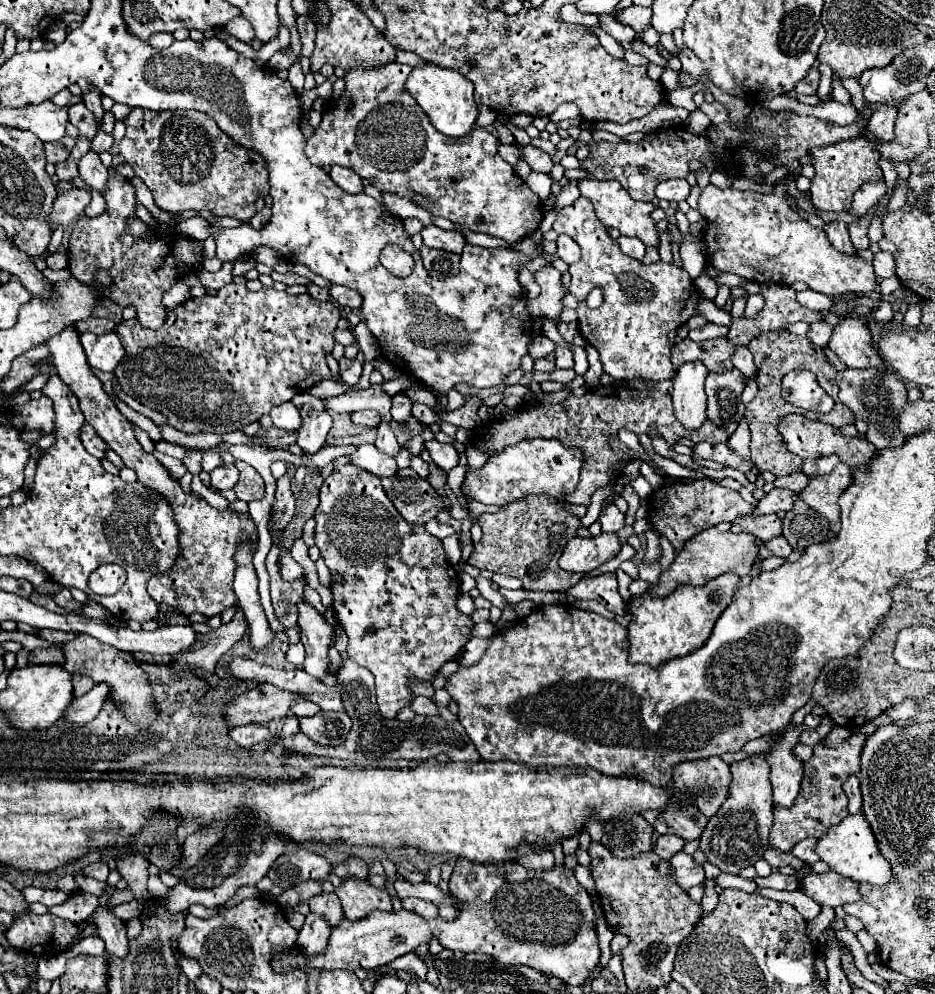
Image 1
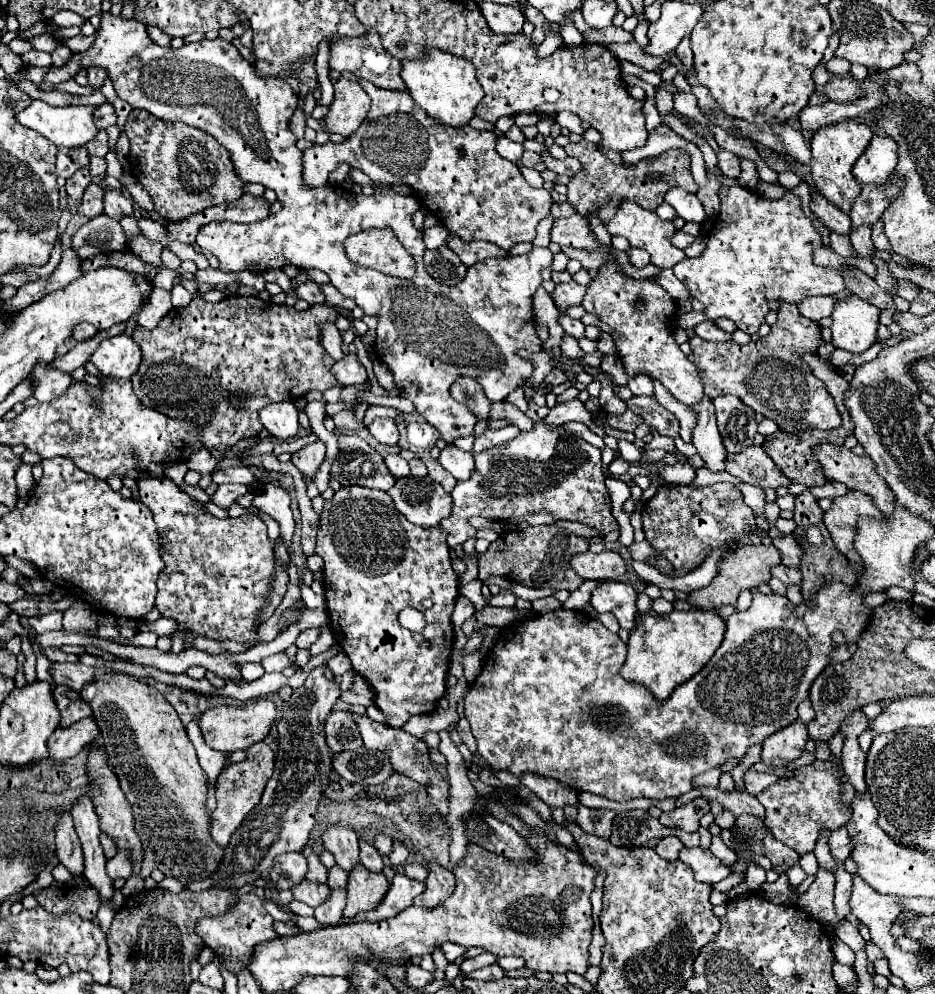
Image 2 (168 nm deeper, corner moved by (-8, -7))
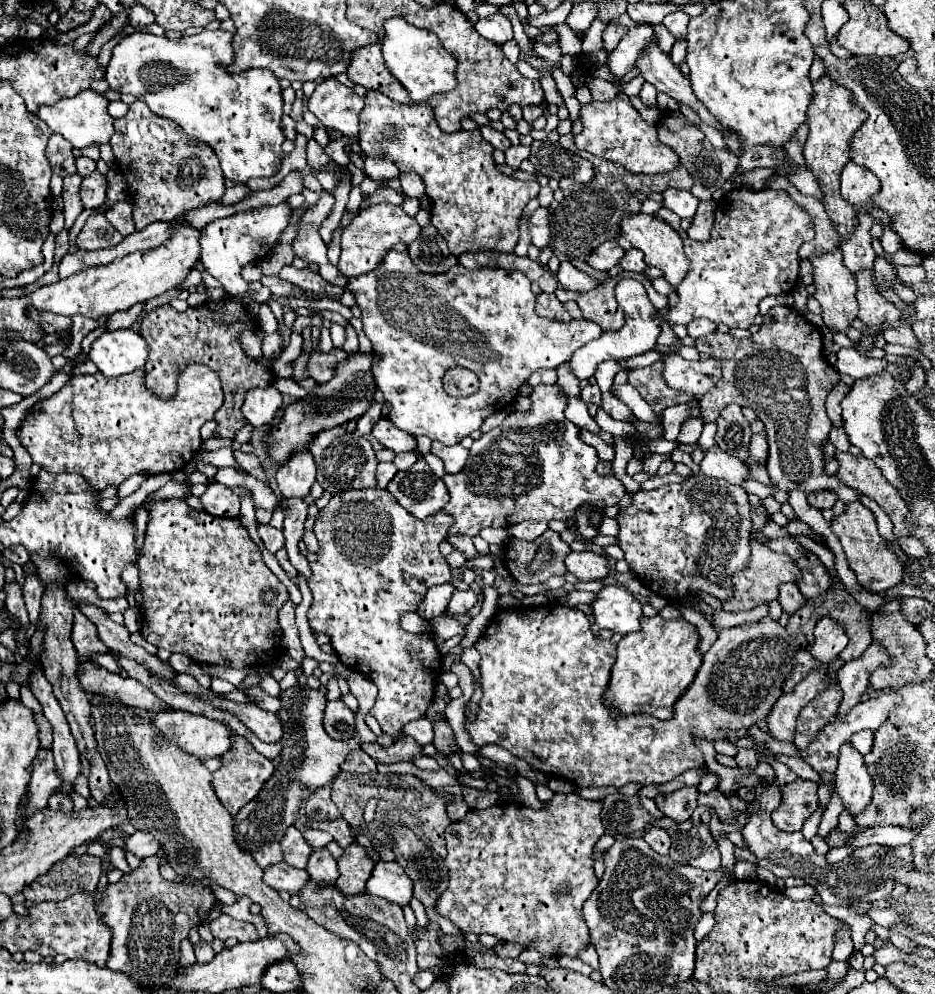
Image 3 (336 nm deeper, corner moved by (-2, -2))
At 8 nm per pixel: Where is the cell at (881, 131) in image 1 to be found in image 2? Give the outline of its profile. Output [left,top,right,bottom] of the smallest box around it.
[852,136,896,186]

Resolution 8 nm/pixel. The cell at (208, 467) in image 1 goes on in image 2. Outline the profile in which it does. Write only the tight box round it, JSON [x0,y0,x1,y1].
[212,466,256,486]

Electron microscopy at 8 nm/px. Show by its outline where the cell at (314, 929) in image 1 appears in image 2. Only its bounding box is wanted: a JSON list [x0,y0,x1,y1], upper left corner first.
[314,888,346,926]

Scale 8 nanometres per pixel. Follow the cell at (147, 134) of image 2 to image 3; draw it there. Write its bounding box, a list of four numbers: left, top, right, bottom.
[110,101,226,231]

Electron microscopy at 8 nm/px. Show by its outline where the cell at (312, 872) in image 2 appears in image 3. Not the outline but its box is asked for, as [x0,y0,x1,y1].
[282,827,312,869]

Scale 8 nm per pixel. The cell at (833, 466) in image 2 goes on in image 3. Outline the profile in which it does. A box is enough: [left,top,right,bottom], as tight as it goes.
[836,453,912,537]

